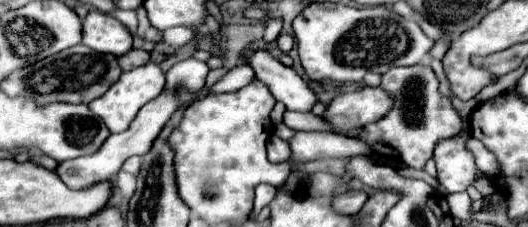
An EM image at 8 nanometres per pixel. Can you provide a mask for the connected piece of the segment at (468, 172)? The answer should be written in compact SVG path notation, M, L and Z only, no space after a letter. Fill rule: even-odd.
M469 132L459 138L441 140L435 148L437 180L445 186L448 194L465 190L481 174L473 162L473 156L465 150L467 138Z

